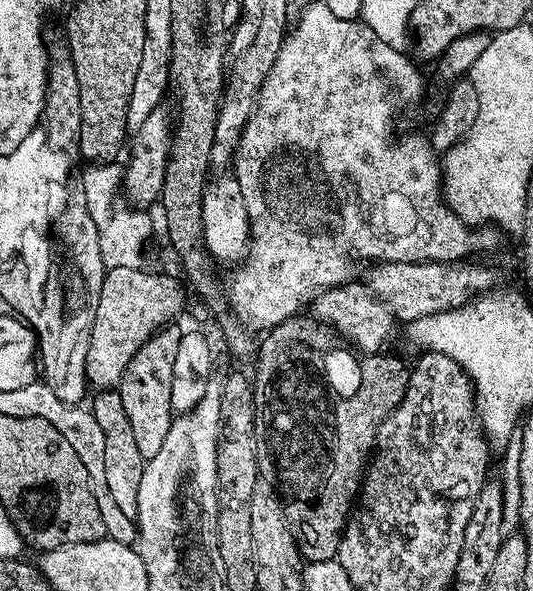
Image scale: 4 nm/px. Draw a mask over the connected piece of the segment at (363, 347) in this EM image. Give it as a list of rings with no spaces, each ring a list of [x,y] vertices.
[[[353,279],[344,285],[339,285],[333,289],[327,289],[325,293],[318,294],[310,302],[311,316],[321,321],[329,330],[341,333],[345,337],[347,344],[353,350],[361,354],[383,353],[389,348],[388,340],[392,337],[392,332],[398,328],[398,322],[391,309],[384,302],[379,301],[372,294],[367,284]]]

